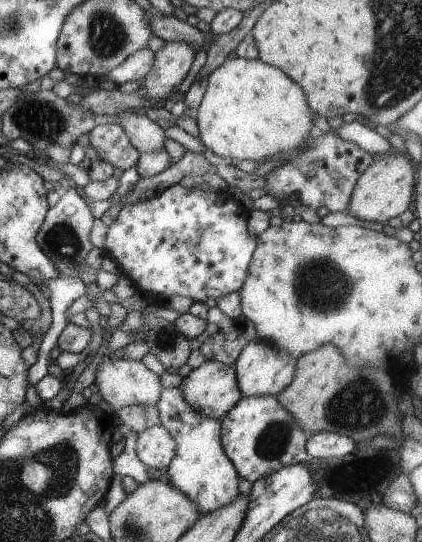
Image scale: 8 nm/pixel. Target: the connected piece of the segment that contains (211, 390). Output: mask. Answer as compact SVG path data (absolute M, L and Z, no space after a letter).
M216 360L204 362L182 378L180 387L184 399L206 417L221 420L243 396L236 379L235 367L235 365L227 366Z

